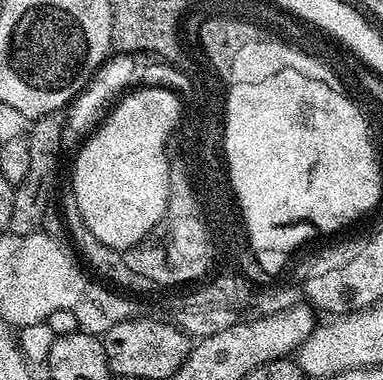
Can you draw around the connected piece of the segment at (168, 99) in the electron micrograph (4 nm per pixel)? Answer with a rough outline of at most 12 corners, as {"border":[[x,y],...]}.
{"border":[[168,88],[122,95],[76,149],[99,242],[132,250],[168,210]]}

